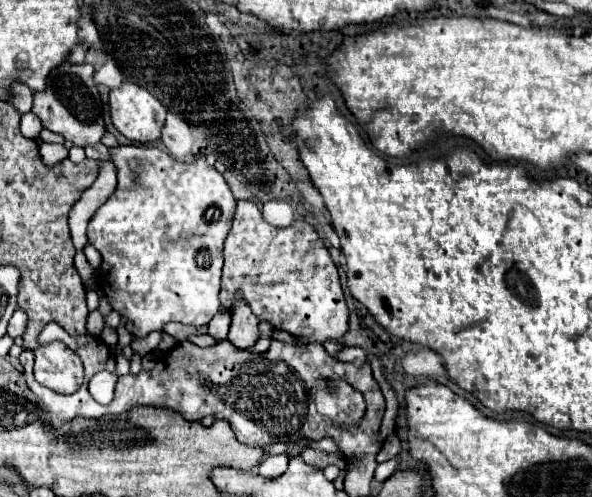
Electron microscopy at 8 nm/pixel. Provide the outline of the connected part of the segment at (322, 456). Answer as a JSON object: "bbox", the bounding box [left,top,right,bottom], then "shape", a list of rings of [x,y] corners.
{"bbox":[300,447,345,470],"shape":[[[306,447],[306,449],[300,453],[300,457],[302,457],[308,465],[318,465],[318,467],[324,467],[324,465],[334,463],[340,468],[340,470],[345,467],[345,461],[340,459],[337,455],[334,455],[333,453],[327,454],[322,451],[314,451],[312,447]]]}

